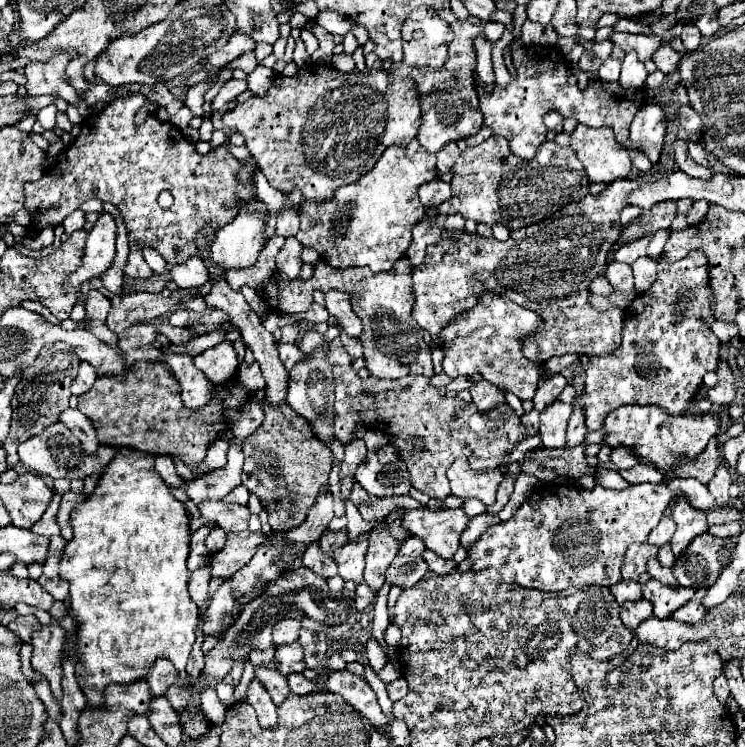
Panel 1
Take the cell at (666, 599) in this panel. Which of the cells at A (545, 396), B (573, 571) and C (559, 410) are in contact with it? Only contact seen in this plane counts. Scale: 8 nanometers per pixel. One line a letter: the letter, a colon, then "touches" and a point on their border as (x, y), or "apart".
A: apart
B: apart
C: apart

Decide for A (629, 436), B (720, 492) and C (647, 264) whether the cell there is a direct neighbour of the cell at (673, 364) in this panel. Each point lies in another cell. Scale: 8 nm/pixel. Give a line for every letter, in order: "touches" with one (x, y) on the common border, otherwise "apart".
A: touches (643, 405)
B: apart
C: touches (654, 280)

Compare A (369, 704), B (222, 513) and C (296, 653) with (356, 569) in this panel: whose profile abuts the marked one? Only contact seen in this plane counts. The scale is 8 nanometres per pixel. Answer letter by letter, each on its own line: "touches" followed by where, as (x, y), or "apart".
A: apart
B: apart
C: apart

